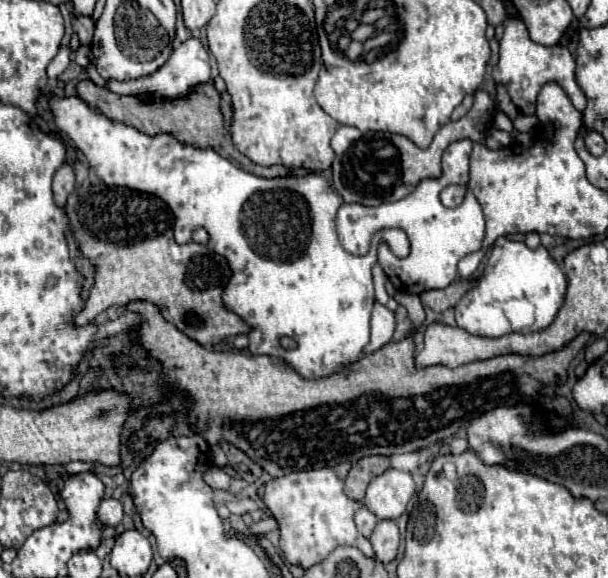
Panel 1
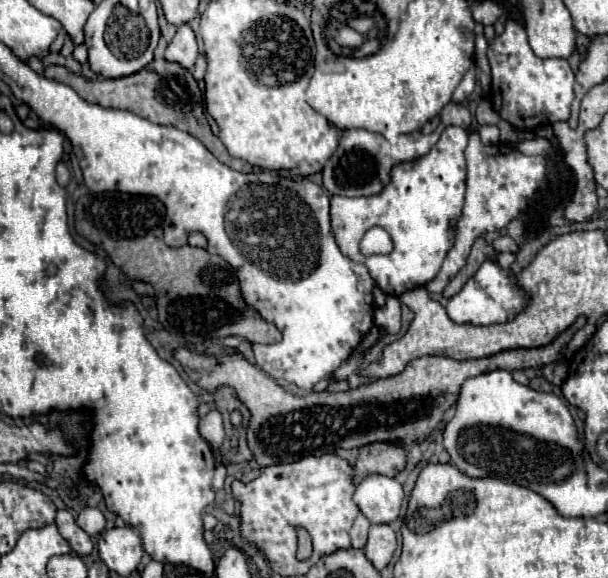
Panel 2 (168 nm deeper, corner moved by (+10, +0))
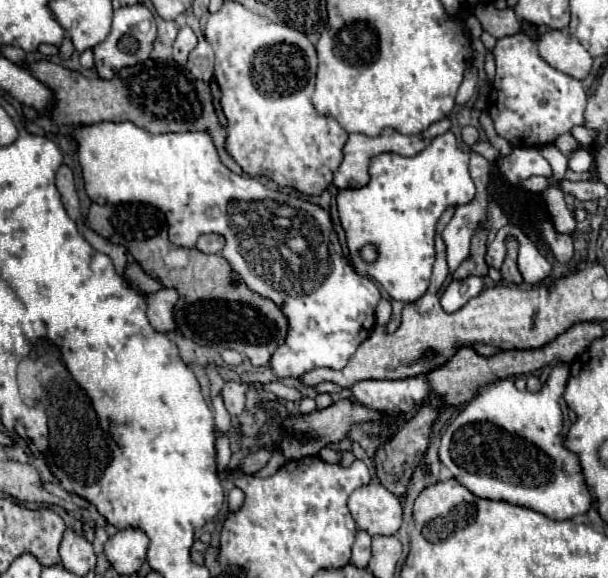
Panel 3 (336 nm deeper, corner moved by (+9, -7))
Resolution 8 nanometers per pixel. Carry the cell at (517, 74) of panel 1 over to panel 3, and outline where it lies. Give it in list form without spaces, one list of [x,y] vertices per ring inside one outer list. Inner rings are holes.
[[[515,33],[509,37],[503,37],[493,47],[497,73],[493,79],[491,89],[495,89],[489,95],[489,115],[495,123],[495,131],[505,137],[515,147],[533,147],[533,145],[549,145],[553,143],[561,133],[569,133],[573,125],[583,123],[583,109],[587,103],[587,95],[583,91],[581,81],[553,69],[547,65],[537,51],[535,41],[531,41],[525,33]]]

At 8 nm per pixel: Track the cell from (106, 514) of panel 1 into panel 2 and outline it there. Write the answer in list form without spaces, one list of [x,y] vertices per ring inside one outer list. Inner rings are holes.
[[[88,506],[78,514],[78,520],[76,522],[90,536],[102,534],[104,532],[104,526],[106,526],[106,520],[104,520],[102,512],[98,508],[88,508]]]

